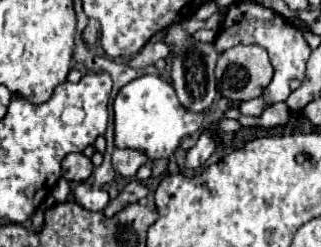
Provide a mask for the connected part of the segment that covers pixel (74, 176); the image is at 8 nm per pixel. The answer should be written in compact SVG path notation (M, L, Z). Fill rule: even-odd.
M85 154L65 156L61 168L63 168L63 178L69 182L85 182L93 172L93 164Z

